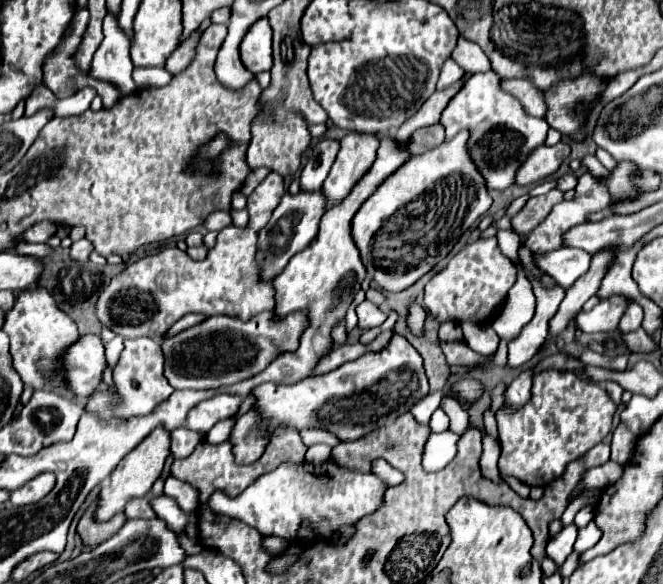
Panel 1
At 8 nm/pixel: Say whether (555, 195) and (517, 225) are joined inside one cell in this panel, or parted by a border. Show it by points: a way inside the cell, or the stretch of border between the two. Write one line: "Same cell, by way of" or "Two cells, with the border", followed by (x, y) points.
Same cell, by way of (538, 214)

